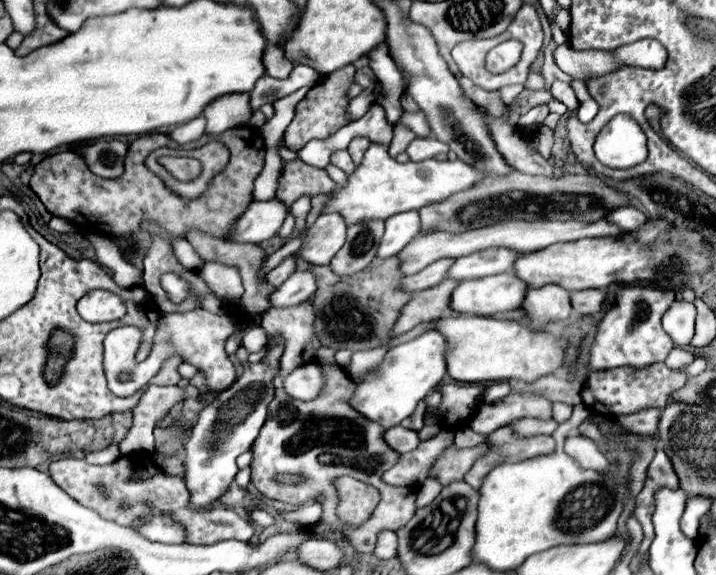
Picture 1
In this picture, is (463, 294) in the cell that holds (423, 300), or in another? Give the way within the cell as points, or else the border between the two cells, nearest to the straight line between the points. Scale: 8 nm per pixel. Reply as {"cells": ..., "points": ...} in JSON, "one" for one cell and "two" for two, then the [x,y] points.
{"cells":"two","points":[[449,311],[452,293],[454,292],[454,289],[456,289],[456,287],[459,285],[459,282]]}

